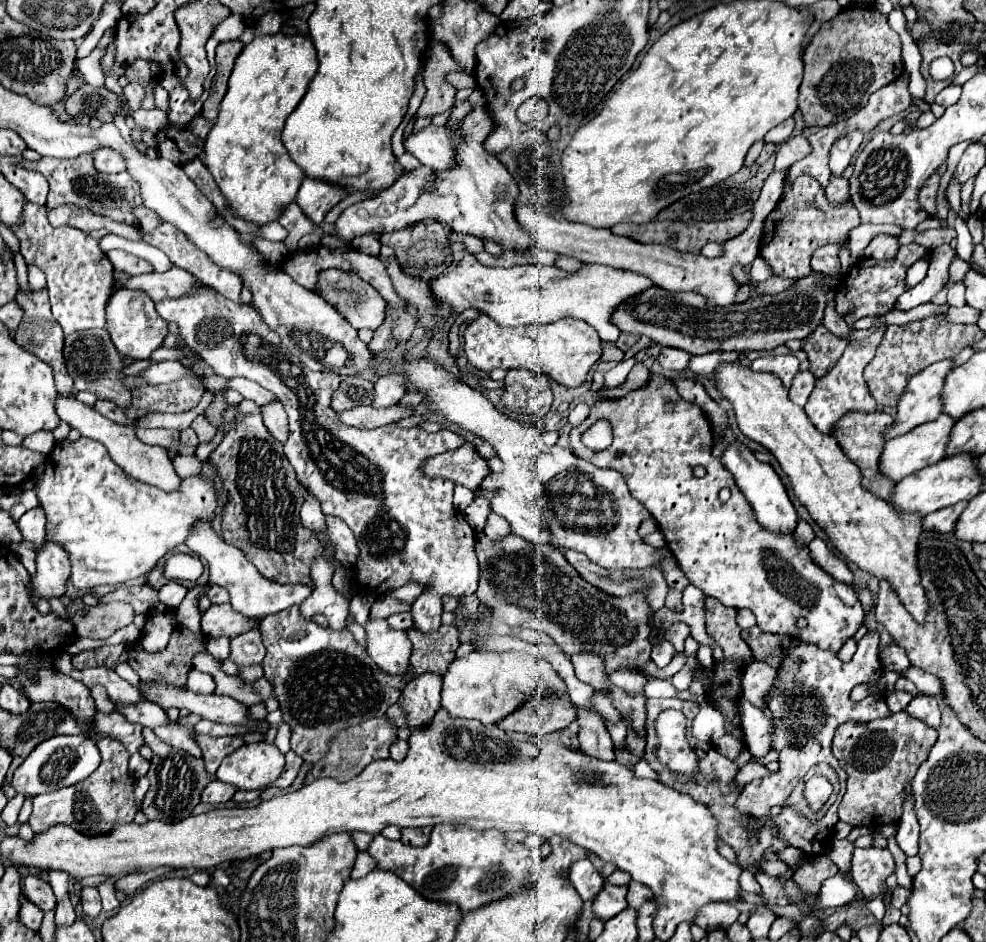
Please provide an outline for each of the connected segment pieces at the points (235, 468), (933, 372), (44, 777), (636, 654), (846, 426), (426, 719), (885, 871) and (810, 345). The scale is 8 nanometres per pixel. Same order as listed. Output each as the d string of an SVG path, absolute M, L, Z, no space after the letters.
M262 415L238 417L236 425L210 453L210 463L218 467L224 487L228 489L230 501L222 513L226 543L242 549L246 559L256 565L266 579L314 587L310 563L320 555L322 545L300 521L300 507L308 497L308 491L296 479L296 471L288 463L282 443L264 427Z
M944 359L926 367L910 379L904 395L898 401L898 417L894 419L894 425L886 431L888 439L904 435L914 427L936 419L942 413L944 379L952 369L954 361Z
M56 735L56 737L42 741L36 747L36 751L32 751L22 761L22 765L14 771L12 787L18 793L36 797L36 795L42 795L48 791L58 791L62 787L70 787L70 785L84 781L90 773L94 773L94 769L98 765L100 765L100 751L92 739L74 737L74 735L70 735L70 737L68 735Z
M480 531L476 535L476 555L480 561L476 597L506 625L520 625L546 633L566 655L598 655L604 659L608 675L622 667L642 671L646 663L650 663L648 635L652 629L652 611L642 595L630 595L624 599L610 597L588 585L556 547L536 547L514 533L492 541Z
M876 411L872 415L868 413L848 413L844 419L840 419L838 429L834 433L834 437L838 439L838 445L844 449L846 457L856 463L862 469L864 475L864 487L870 489L876 497L888 501L892 499L892 487L896 487L896 483L892 483L892 479L884 479L884 475L880 475L880 455L884 451L884 431L892 425L892 417L886 415L884 411Z
M432 673L418 675L412 679L412 685L404 687L400 701L408 715L410 729L430 723L432 715L440 707L440 691L442 691L442 675Z
M854 849L852 857L852 877L854 883L860 887L864 899L876 899L882 895L886 907L890 907L892 893L888 891L886 879L894 873L894 859L888 849Z
M820 325L812 335L806 337L806 353L810 359L810 371L814 373L814 377L822 377L826 375L826 369L836 363L840 359L840 355L846 349L846 341L844 337L836 337L830 331L826 331L824 325Z

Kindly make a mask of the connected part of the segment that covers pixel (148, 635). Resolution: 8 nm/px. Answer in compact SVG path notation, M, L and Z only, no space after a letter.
M171 612L148 617L148 621L142 629L142 647L146 651L164 649L168 645L171 633L176 626L176 616Z

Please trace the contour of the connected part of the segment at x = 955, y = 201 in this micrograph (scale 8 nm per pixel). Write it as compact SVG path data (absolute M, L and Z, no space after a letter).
M951 179L947 188L947 199L950 208L956 211L959 217L967 221L968 215L961 210L961 184L954 179Z

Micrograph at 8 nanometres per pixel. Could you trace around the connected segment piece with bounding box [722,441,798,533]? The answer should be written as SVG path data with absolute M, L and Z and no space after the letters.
M740 441L726 447L726 451L722 455L722 463L728 471L732 471L740 491L750 501L750 505L756 513L756 519L762 527L768 527L770 531L776 531L776 533L792 533L794 531L796 521L798 521L796 509L794 509L792 501L788 499L788 493L786 493L786 487L784 487L782 479L778 477L778 473L774 471L774 467L770 463L758 461L754 457L754 453Z

